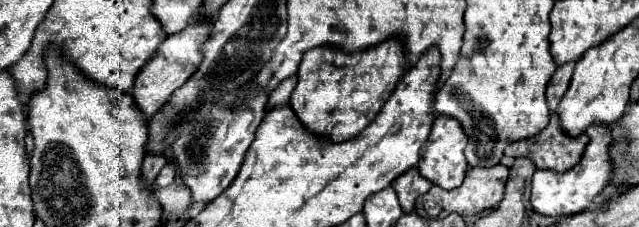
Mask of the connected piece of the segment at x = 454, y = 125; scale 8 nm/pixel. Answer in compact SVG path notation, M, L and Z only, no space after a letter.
M444 115L434 119L418 171L430 183L442 189L460 187L468 165L464 159L464 131L456 119Z

